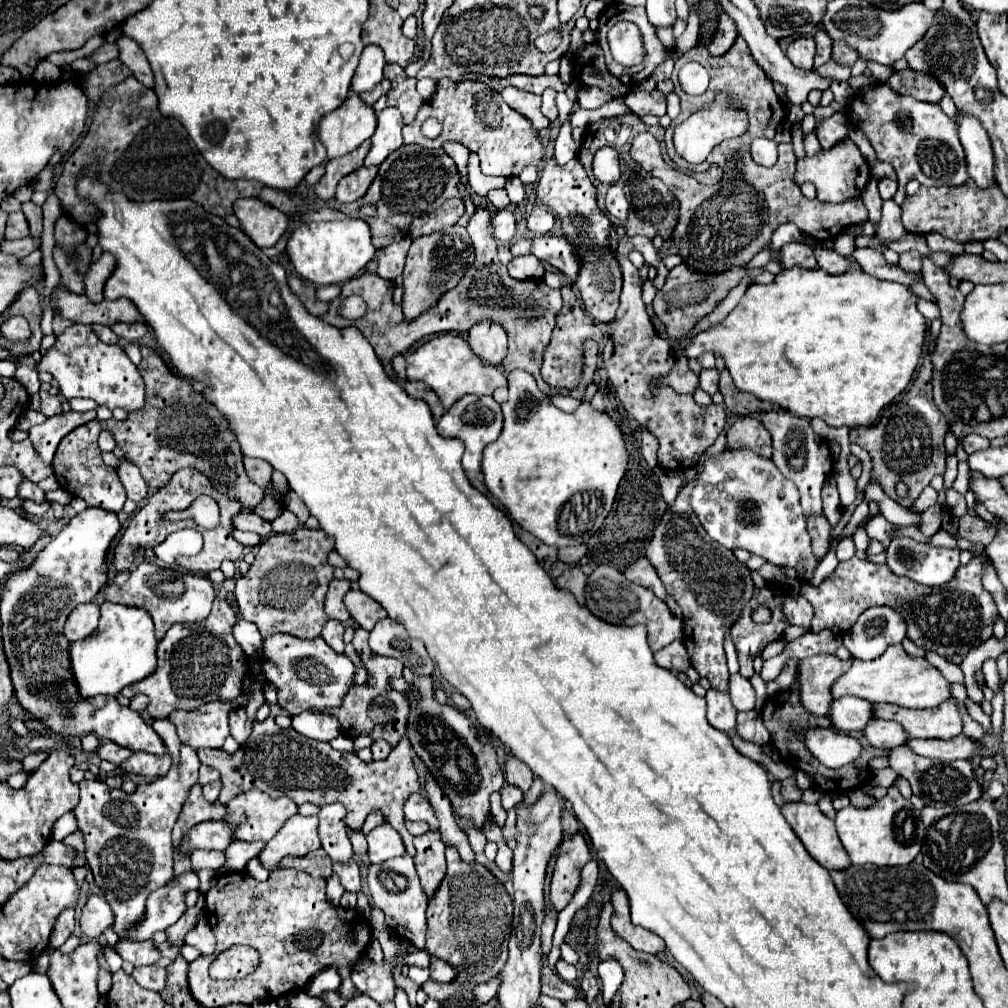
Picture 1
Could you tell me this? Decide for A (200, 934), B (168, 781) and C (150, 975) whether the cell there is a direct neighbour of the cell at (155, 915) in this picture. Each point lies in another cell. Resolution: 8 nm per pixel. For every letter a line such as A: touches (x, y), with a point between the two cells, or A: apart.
A: apart
B: touches (145, 907)
C: apart

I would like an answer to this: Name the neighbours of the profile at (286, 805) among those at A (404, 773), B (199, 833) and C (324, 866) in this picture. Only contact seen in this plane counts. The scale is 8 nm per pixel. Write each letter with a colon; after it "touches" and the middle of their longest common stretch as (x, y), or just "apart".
A: touches (265, 793)
B: touches (231, 825)
C: apart

